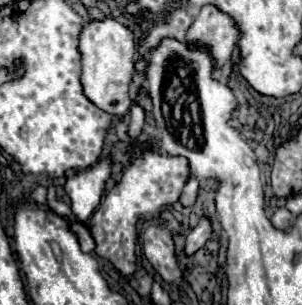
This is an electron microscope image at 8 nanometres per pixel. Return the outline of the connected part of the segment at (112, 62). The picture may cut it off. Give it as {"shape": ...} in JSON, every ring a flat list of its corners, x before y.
{"shape":[[115,19,103,21,89,21,79,39,79,51,83,57,83,71,81,71,81,85,91,103,95,103,105,113,115,115,115,119,123,119,129,113,129,83,133,77,133,63,135,63,135,39,131,29,117,23]]}

